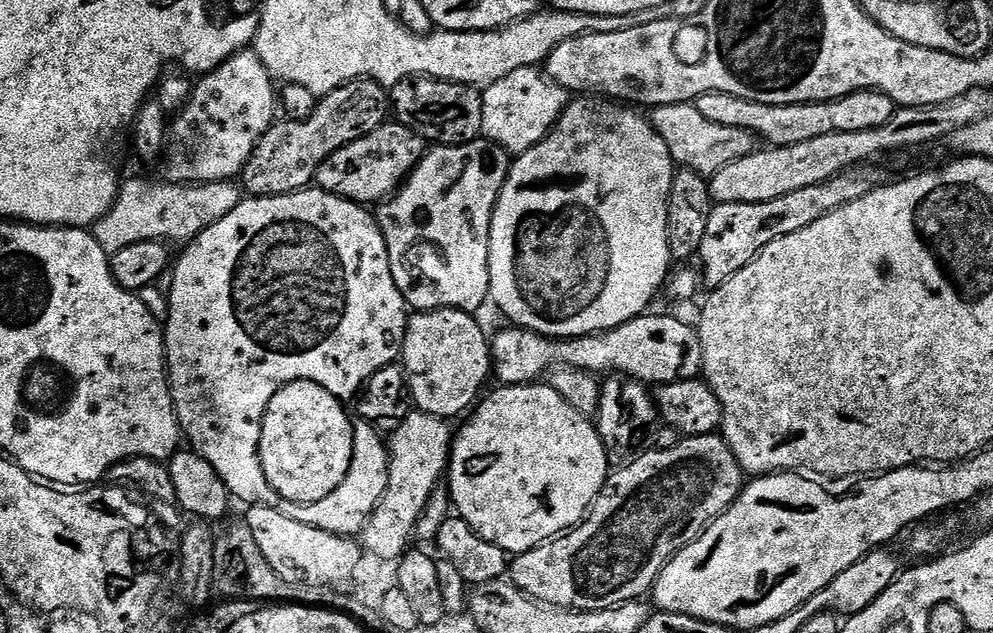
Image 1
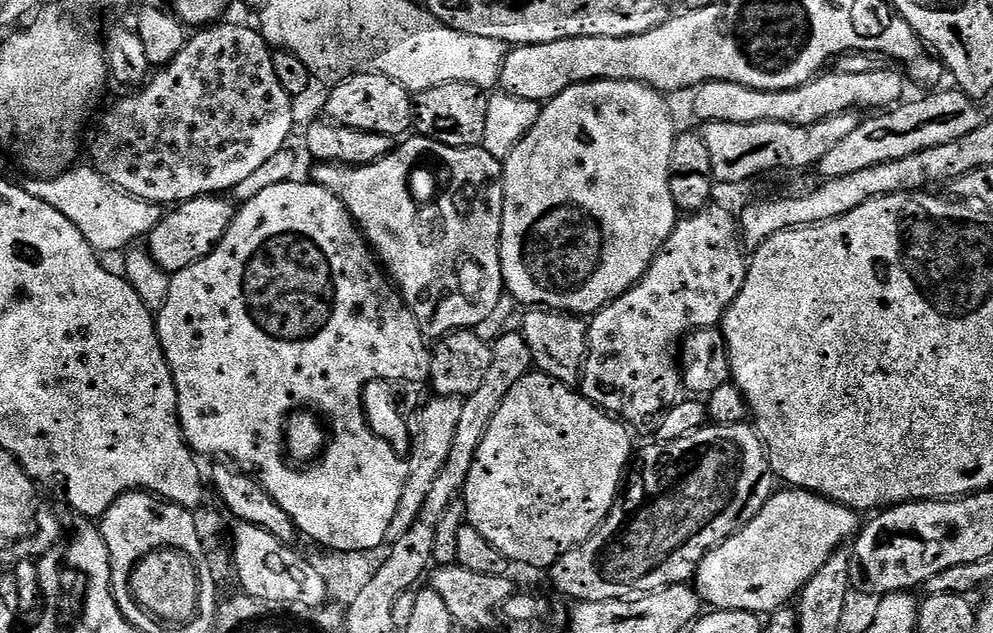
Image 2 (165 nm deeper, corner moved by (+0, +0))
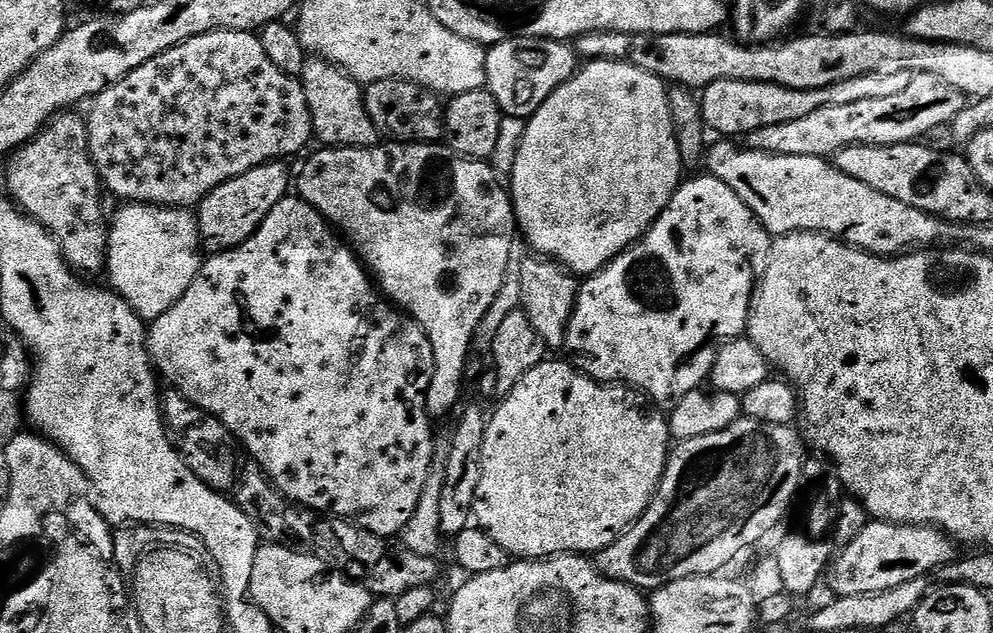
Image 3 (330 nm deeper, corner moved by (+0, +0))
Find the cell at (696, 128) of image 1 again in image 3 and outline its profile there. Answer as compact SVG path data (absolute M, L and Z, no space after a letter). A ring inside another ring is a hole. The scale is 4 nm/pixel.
M916 72L906 90L898 94L822 106L814 110L814 114L794 118L794 122L782 122L778 126L766 126L749 132L746 144L763 152L787 156L832 158L838 150L851 144L906 144L919 141L939 124L951 125L965 103L964 92L946 82L946 78L930 72Z

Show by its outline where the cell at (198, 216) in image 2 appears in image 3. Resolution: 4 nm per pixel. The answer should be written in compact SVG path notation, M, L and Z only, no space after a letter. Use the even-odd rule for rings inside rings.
M269 162L246 170L246 174L238 174L222 186L210 190L195 209L196 225L200 227L200 238L205 245L212 250L236 248L246 238L253 236L262 226L266 214L278 206L278 202L289 195L290 176L288 180L288 168L284 162Z

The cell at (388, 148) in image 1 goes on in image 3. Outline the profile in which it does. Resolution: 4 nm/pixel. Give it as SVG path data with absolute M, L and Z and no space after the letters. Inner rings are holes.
M312 58L305 63L302 83L312 115L312 130L315 139L321 140L321 145L329 148L370 148L377 143L378 129L364 105L364 88L353 76L329 60Z

